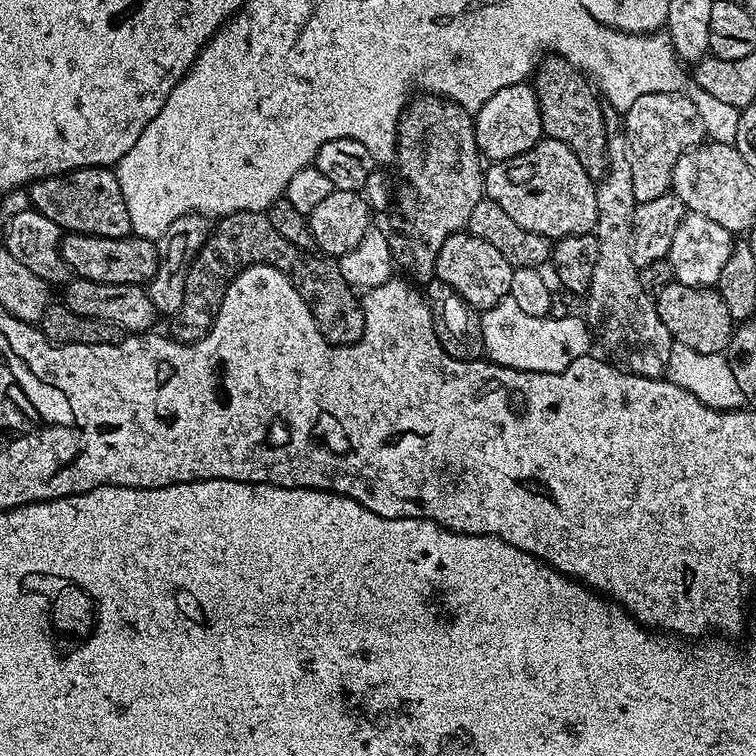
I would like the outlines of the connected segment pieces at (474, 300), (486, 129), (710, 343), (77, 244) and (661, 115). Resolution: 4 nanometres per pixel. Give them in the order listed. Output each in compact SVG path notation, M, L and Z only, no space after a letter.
M465 230L446 238L442 250L438 250L435 279L449 284L471 308L483 310L493 308L509 295L513 271L512 264L502 258L502 253L495 246L482 242L482 238Z
M528 82L498 90L498 94L490 98L490 102L478 109L474 119L480 154L488 162L510 162L515 156L521 156L534 147L544 136L536 89Z
M673 282L655 293L654 299L658 318L662 318L662 323L666 330L670 330L676 344L698 350L698 354L727 353L728 343L732 341L734 321L715 287L699 288Z
M69 232L60 241L60 256L65 264L81 280L110 282L118 286L127 284L147 285L154 278L160 261L160 250L155 240L147 240L135 234L122 238L87 236L81 232Z
M679 92L642 94L628 112L623 113L624 133L628 139L628 153L634 198L637 204L654 202L654 198L669 195L672 175L678 158L688 149L697 147L705 139L704 123L691 95Z

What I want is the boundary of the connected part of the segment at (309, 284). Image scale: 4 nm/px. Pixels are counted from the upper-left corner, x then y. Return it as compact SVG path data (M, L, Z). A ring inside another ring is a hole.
M232 212L217 224L220 225L211 229L208 240L188 268L182 306L170 320L171 339L179 344L192 344L204 337L212 329L222 298L240 269L249 264L269 264L290 278L306 306L310 306L310 314L314 314L320 332L331 344L359 342L364 333L364 305L352 285L342 278L342 270L335 259L315 251L303 252L298 246L286 242L262 212Z

